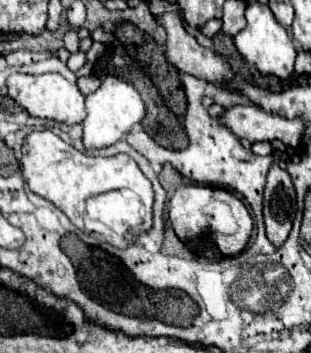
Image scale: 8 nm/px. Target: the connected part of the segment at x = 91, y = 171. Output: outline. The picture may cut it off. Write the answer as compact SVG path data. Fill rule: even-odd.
M33 131L25 137L23 149L21 149L23 179L33 193L51 201L55 207L59 207L69 217L69 221L81 231L85 231L83 215L85 215L87 199L97 193L107 193L113 189L133 189L133 193L137 193L137 197L145 205L147 217L149 217L151 205L153 205L153 189L151 189L149 179L137 167L137 163L129 155L111 157L97 155L97 151L97 149L86 151L82 141L70 141L67 145L53 131ZM84 152L100 157L91 157L91 155L85 155Z

